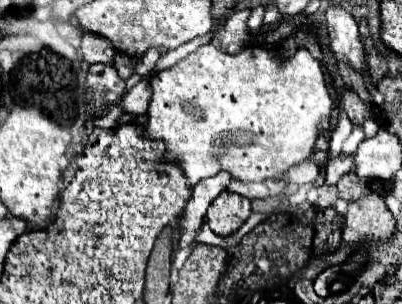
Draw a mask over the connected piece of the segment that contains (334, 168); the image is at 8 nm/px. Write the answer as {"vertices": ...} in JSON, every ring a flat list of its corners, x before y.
{"vertices":[[340,154,332,158,326,166,326,184,336,184,338,178,354,170,354,154]]}

